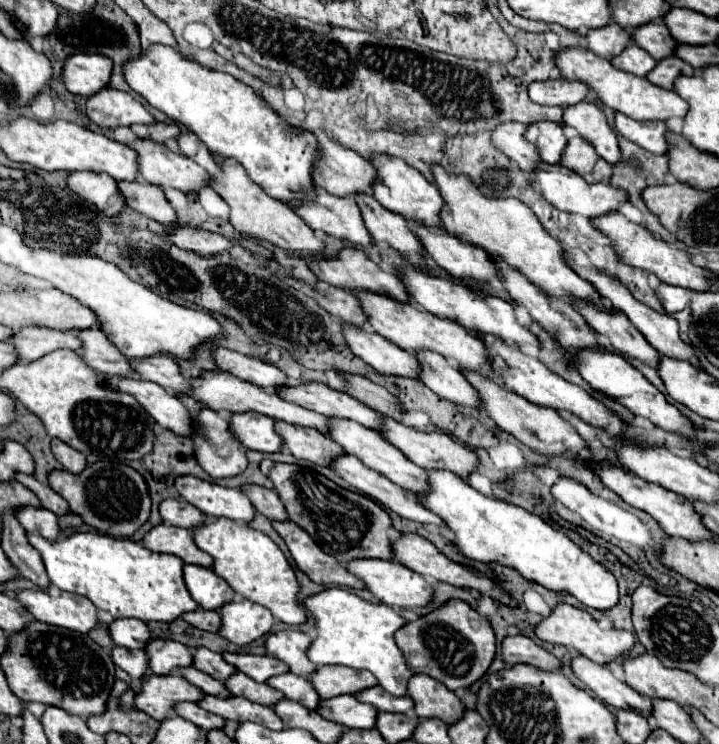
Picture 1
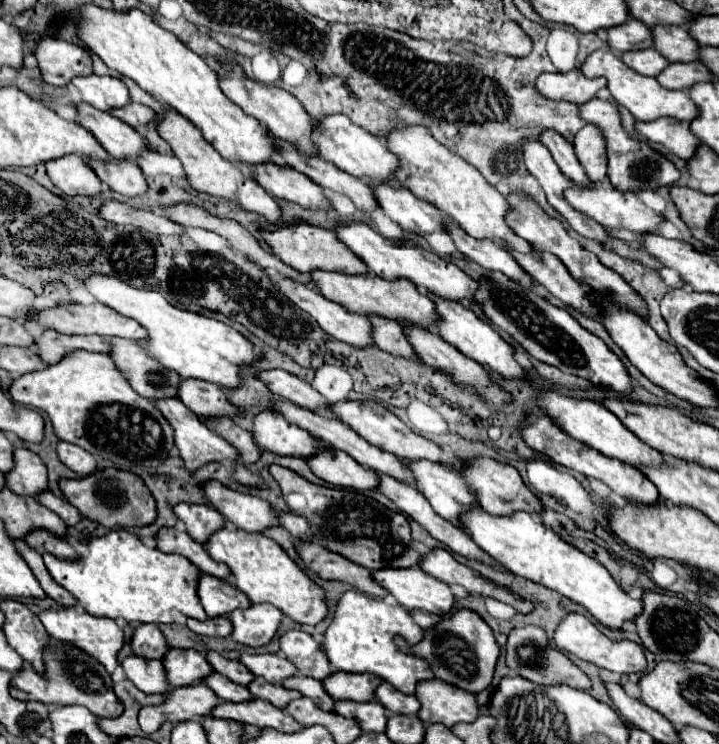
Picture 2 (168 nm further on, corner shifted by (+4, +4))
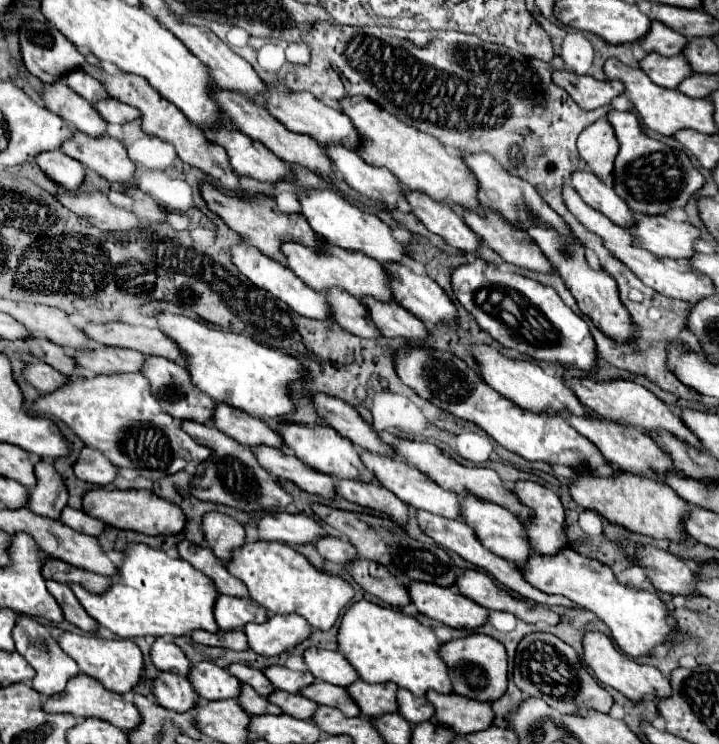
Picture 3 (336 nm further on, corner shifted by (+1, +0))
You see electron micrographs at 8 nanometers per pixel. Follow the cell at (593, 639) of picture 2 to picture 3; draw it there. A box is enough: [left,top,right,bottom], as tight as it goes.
[583,632,671,700]

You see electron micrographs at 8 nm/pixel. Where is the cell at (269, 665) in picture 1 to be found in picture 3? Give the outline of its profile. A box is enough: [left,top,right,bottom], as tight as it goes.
[263,666,315,692]

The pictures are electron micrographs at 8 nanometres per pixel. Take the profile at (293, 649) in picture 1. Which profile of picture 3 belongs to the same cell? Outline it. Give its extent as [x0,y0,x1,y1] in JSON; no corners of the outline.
[303,648,357,686]

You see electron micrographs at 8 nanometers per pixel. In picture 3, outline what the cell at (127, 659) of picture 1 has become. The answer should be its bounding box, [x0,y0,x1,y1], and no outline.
[153,672,197,712]

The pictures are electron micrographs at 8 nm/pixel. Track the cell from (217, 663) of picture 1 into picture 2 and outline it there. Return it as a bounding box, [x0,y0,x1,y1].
[208,652,254,686]

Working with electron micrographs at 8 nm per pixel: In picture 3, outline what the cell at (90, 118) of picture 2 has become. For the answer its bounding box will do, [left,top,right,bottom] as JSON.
[41,82,107,138]

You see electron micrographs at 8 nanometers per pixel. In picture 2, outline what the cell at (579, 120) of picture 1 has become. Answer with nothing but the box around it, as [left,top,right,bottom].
[580,98,680,192]

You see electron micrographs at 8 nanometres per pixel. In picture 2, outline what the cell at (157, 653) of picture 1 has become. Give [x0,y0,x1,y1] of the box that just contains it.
[162,648,214,686]

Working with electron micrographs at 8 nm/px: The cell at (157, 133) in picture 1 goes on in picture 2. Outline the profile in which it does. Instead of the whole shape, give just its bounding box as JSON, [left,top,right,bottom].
[110,102,156,130]

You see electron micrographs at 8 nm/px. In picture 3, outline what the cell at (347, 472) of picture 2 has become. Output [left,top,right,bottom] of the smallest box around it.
[335,480,407,526]

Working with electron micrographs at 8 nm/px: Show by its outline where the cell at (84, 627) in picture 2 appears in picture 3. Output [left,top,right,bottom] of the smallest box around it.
[59,632,143,694]

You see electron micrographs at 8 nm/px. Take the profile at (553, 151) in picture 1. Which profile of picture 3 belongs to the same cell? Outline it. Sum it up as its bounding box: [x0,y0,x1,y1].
[569,170,633,226]

